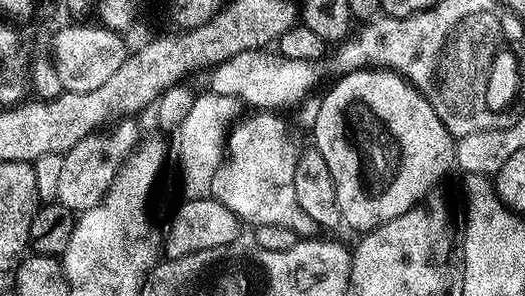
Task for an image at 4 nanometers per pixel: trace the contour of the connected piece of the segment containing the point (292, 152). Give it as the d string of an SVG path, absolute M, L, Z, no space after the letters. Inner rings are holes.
M257 110L249 115L253 116L238 119L228 129L227 155L208 181L212 199L227 206L227 210L246 225L287 226L287 230L295 230L298 237L312 237L314 222L307 218L295 198L293 183L299 147L289 133L288 122L273 110Z

